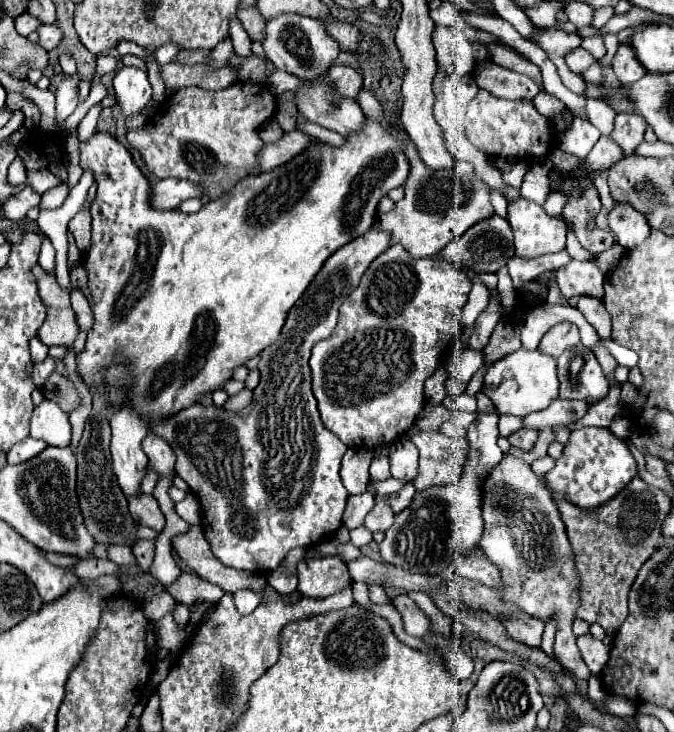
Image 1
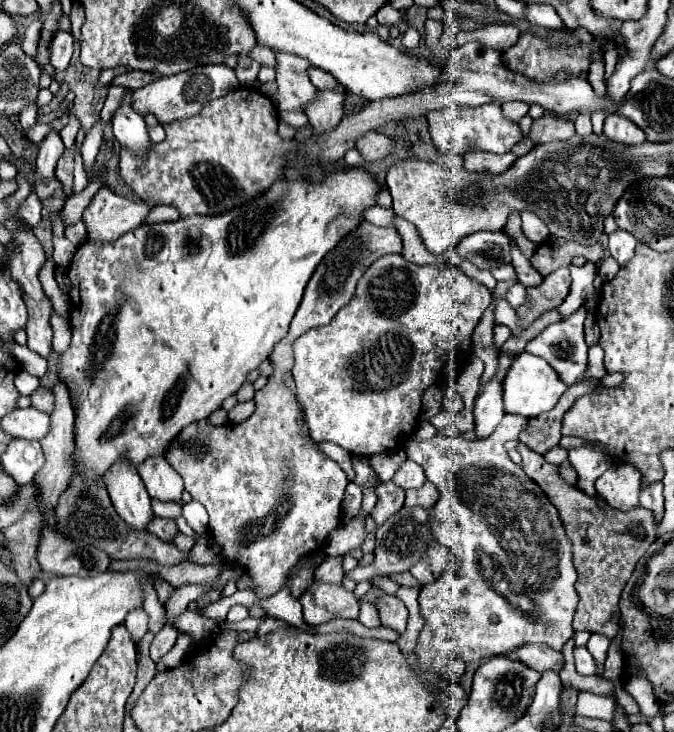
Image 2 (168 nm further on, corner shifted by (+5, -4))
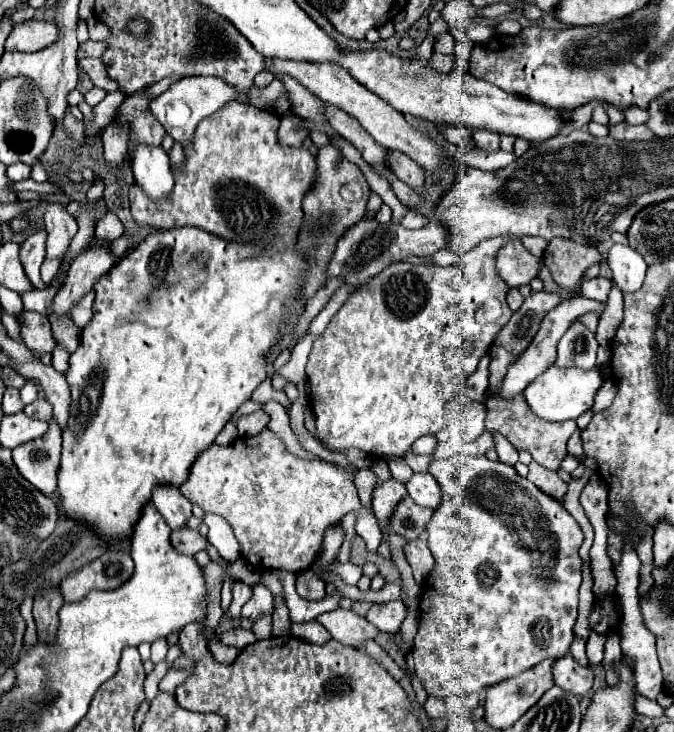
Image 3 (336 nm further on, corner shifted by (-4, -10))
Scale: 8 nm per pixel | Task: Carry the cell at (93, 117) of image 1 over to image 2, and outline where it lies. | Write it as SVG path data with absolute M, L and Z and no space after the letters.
M77 152L77 154L75 154L75 184L73 184L73 192L75 192L75 194L77 194L77 192L81 192L87 184L89 184L89 180L87 180L85 170L83 170L81 154Z

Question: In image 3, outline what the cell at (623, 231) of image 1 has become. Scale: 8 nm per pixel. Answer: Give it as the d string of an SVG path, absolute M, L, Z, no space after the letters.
M614 244L608 252L608 266L612 270L612 282L622 292L636 292L642 286L646 264L636 250L624 244Z

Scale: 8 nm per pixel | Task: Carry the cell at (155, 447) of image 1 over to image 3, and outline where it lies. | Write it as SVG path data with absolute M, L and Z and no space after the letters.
M156 486L152 494L152 504L164 516L170 530L180 530L192 516L192 504L180 494L176 486Z

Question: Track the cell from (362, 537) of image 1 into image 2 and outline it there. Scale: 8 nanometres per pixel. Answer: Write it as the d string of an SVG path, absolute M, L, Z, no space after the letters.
M328 556L327 560L322 562L314 572L314 578L323 582L341 584L345 575L342 569L343 556Z

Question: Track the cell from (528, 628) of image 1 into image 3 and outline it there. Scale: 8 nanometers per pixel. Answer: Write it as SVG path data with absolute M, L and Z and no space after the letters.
M570 654L554 662L552 674L554 674L554 682L560 688L576 696L588 694L592 688L592 670L588 666L578 666L578 662Z

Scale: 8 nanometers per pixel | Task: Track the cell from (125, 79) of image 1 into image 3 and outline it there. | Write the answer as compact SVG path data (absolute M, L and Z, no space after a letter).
M138 146L132 152L132 170L136 184L152 202L168 198L168 194L172 192L174 174L168 154L162 148Z

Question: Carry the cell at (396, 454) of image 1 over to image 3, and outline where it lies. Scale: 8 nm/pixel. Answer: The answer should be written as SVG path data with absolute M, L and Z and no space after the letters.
M422 472L422 474L414 474L410 478L410 482L406 484L408 496L422 508L432 508L436 510L442 502L442 492L438 482L432 478L432 474Z

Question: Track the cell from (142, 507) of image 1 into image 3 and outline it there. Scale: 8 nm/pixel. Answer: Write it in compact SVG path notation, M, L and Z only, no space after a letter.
M182 528L182 530L174 530L172 536L172 546L180 552L180 554L186 554L186 556L194 556L196 552L200 550L206 550L208 548L208 538L200 536L198 530L190 530L190 528Z

